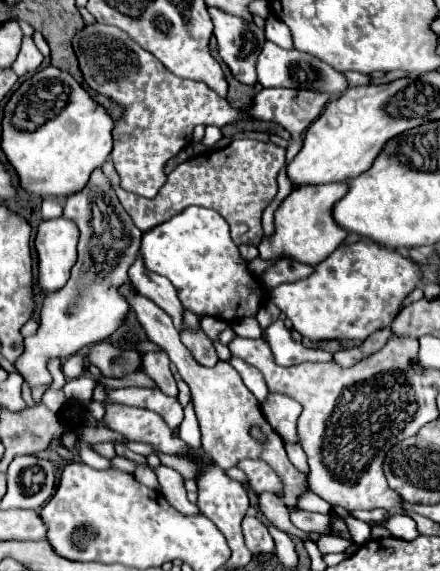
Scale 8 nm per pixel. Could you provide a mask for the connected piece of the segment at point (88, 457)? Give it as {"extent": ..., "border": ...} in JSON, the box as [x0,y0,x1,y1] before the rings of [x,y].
{"extent":[78,442,112,470],"border":[[[78,442],[78,452],[80,452],[84,464],[88,464],[88,466],[92,466],[96,470],[108,470],[108,468],[112,468],[112,462],[106,460],[106,458],[102,458],[100,454],[96,454],[90,448],[90,444],[86,444],[86,442]]]}

